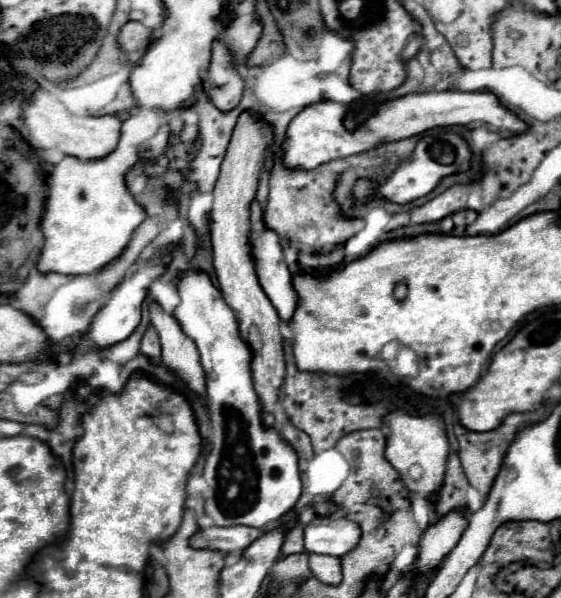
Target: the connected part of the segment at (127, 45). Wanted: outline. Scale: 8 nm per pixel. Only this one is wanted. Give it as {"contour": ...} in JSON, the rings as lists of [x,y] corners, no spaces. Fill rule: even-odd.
{"contour":[[[126,22],[124,28],[120,30],[118,42],[122,46],[122,50],[126,52],[138,52],[144,46],[148,46],[154,38],[154,30],[144,26],[142,22]]]}

